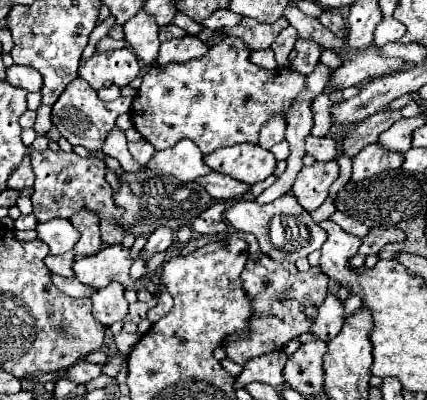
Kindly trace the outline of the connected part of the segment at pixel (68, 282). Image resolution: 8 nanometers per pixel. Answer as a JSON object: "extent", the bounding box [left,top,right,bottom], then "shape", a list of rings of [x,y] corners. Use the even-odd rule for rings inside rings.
{"extent":[53,274,95,296],"shape":[[[53,274],[53,282],[55,282],[55,286],[57,286],[61,292],[65,292],[65,294],[69,294],[69,296],[91,296],[91,294],[95,292],[95,288],[83,286],[83,284],[77,282],[75,278],[61,278],[61,276],[55,276],[55,274]]]}

